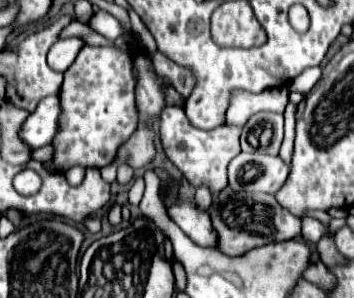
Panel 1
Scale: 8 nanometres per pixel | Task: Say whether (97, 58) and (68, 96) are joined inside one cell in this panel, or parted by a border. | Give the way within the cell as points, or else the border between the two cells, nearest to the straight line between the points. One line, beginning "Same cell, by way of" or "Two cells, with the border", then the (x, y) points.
Same cell, by way of (80, 77)

